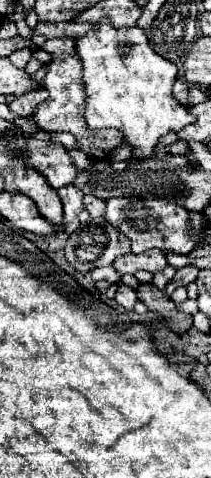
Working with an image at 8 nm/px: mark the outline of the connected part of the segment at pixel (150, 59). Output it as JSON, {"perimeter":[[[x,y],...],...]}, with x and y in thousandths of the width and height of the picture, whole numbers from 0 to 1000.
{"perimeter":[[[464,48],[408,77],[360,86],[370,115],[398,140],[408,178],[408,257],[427,270],[540,266],[578,278],[588,299],[626,316],[626,337],[739,333],[739,303],[768,282],[853,274],[919,253],[900,228],[844,215],[815,199],[834,169],[834,136],[749,119],[701,86],[692,69],[654,56],[550,61],[531,52]]]}

